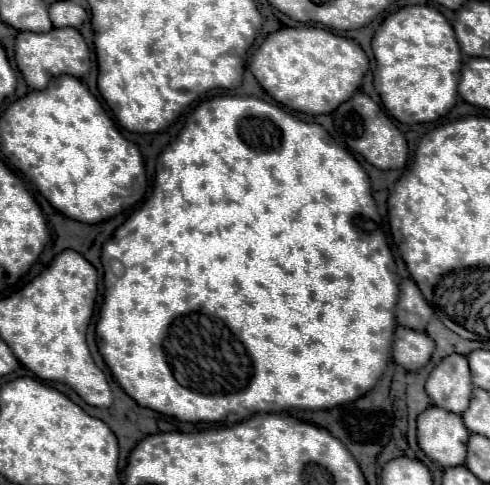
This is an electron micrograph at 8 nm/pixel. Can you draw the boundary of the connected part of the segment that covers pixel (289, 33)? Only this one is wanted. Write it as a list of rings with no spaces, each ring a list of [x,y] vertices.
[[[283,27],[271,33],[249,65],[261,87],[277,103],[305,115],[335,111],[337,105],[345,103],[361,87],[367,67],[369,59],[355,41],[321,27]]]

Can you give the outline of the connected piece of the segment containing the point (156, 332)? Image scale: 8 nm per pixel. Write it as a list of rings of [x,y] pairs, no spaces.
[[[219,95],[215,99],[203,101],[195,111],[189,115],[189,119],[185,124],[185,129],[179,133],[177,141],[171,144],[163,153],[161,153],[161,161],[157,159],[157,167],[155,167],[155,187],[153,193],[144,203],[135,210],[115,233],[113,237],[103,245],[101,251],[101,263],[105,269],[105,301],[99,313],[99,319],[96,324],[96,342],[100,354],[102,355],[107,367],[111,369],[113,377],[117,379],[117,383],[123,387],[123,391],[135,399],[137,405],[141,407],[149,407],[157,413],[163,413],[167,417],[175,417],[179,421],[189,421],[189,423],[199,423],[199,421],[207,421],[207,423],[215,423],[215,421],[225,421],[225,423],[239,423],[247,417],[251,417],[253,413],[281,413],[289,409],[331,409],[337,405],[345,405],[349,401],[355,401],[357,397],[369,393],[373,389],[373,385],[379,381],[379,377],[383,375],[383,369],[391,357],[391,343],[393,343],[393,331],[395,331],[395,303],[397,303],[397,295],[399,295],[399,283],[397,283],[397,275],[393,271],[395,263],[393,263],[393,255],[386,240],[384,229],[381,229],[381,219],[377,213],[377,205],[373,201],[371,195],[371,183],[367,173],[363,171],[363,167],[355,161],[355,157],[349,153],[349,150],[339,147],[331,135],[317,123],[305,123],[297,117],[293,117],[291,113],[287,113],[285,109],[271,105],[263,99],[257,97],[241,97],[241,95]]]

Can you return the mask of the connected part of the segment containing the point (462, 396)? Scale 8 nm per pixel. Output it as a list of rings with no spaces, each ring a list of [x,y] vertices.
[[[449,355],[429,375],[425,391],[435,407],[461,415],[469,407],[473,391],[467,357]]]

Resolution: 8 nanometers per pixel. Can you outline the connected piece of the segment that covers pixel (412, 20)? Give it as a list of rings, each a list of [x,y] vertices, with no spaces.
[[[407,5],[391,13],[377,29],[372,40],[372,50],[376,61],[374,86],[386,112],[393,119],[407,125],[429,123],[443,117],[455,105],[457,81],[461,71],[461,49],[457,45],[451,23],[437,9],[429,5]]]

